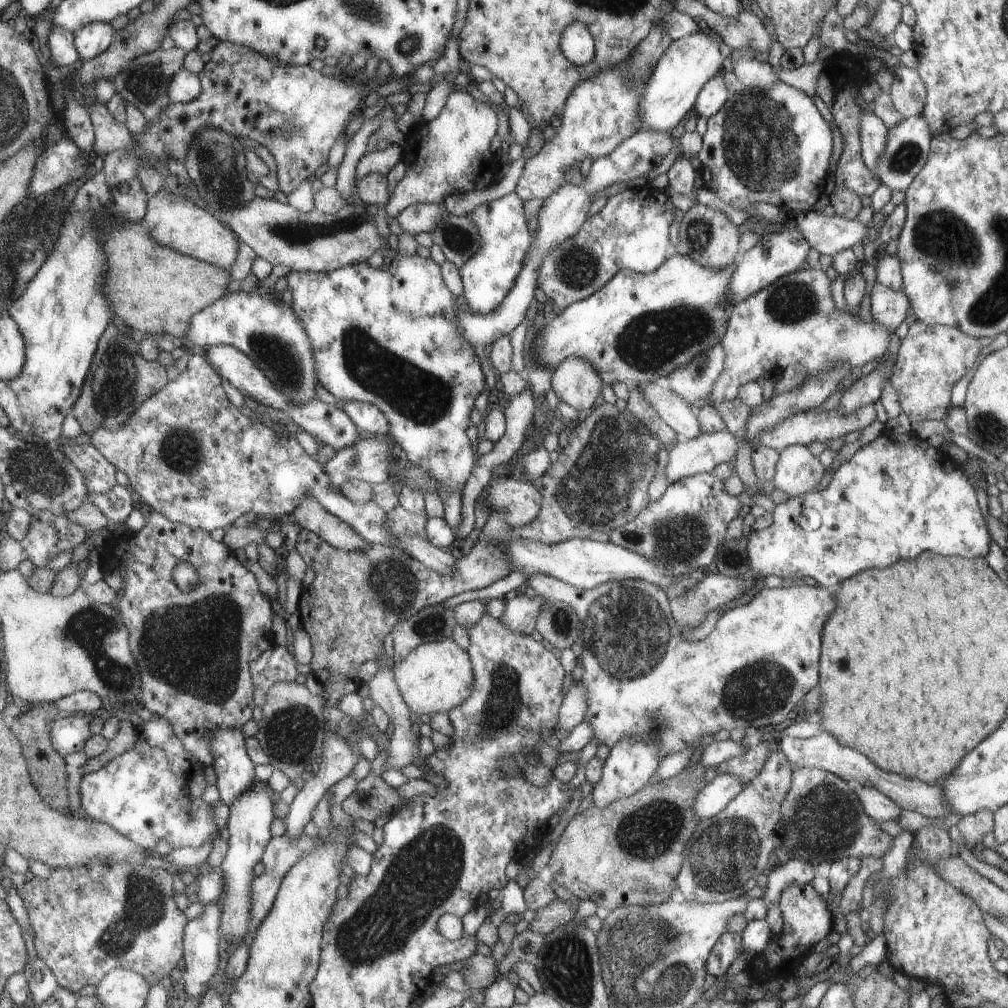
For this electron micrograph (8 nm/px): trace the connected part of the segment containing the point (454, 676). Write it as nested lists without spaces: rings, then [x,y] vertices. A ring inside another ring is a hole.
[[[439,640],[418,645],[399,662],[393,662],[392,674],[405,705],[418,715],[447,713],[461,705],[472,692],[472,661],[463,648],[451,640]]]

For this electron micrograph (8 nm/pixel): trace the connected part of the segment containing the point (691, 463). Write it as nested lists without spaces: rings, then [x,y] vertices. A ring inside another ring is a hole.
[[[726,431],[700,434],[692,440],[678,439],[667,449],[665,481],[670,485],[695,473],[709,473],[718,464],[729,462],[737,446],[739,440]]]

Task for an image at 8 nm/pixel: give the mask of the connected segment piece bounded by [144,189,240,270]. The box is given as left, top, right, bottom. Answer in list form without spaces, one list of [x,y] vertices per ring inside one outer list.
[[[162,189],[150,198],[144,220],[145,226],[149,228],[149,232],[157,242],[177,252],[225,268],[225,270],[230,270],[237,258],[239,236],[227,224],[217,220],[213,213],[193,204],[192,200],[185,196],[173,194],[171,190]]]

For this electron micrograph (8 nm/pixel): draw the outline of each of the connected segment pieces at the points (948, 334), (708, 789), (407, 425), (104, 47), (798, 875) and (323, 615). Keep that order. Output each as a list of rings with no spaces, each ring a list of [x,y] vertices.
[[[919,320],[909,326],[900,342],[888,380],[897,392],[901,411],[915,423],[928,419],[942,420],[941,416],[950,404],[952,386],[967,370],[974,368],[977,354],[983,346],[980,346],[978,338],[964,334],[956,327],[929,326]]]
[[[716,775],[696,794],[693,814],[697,815],[698,821],[715,816],[734,796],[743,790],[743,787],[741,780],[735,776]]]
[[[415,253],[412,256],[399,256],[394,258],[387,268],[371,268],[367,262],[356,263],[327,272],[288,272],[287,275],[288,290],[293,297],[292,308],[296,311],[297,316],[304,323],[305,330],[308,331],[309,338],[313,346],[316,358],[317,378],[320,379],[321,385],[338,400],[360,401],[364,400],[369,404],[377,406],[388,420],[388,433],[398,452],[405,456],[409,463],[414,466],[424,467],[429,470],[437,482],[441,482],[439,499],[443,502],[444,520],[447,522],[452,533],[455,534],[455,528],[461,526],[464,516],[461,515],[461,492],[465,485],[465,480],[469,478],[469,472],[475,464],[473,460],[473,450],[471,444],[465,436],[465,428],[469,424],[469,412],[473,408],[473,400],[479,396],[479,392],[485,390],[485,380],[483,372],[479,368],[479,360],[473,352],[474,348],[471,343],[465,342],[461,336],[456,324],[457,308],[455,308],[455,296],[445,288],[439,266],[430,258],[420,258]]]
[[[102,21],[91,22],[75,32],[75,45],[81,54],[81,61],[92,60],[107,52],[114,44],[117,32],[111,22]]]
[[[792,857],[785,864],[773,868],[764,879],[765,892],[762,900],[765,908],[778,906],[781,894],[789,884],[808,884],[813,878],[813,866],[799,858]]]
[[[308,529],[299,531],[295,548],[305,564],[316,573],[314,581],[307,588],[308,605],[310,606],[309,618],[303,618],[303,624],[307,626],[307,634],[314,652],[314,656],[308,662],[309,670],[314,673],[316,679],[323,686],[324,692],[327,693],[325,697],[326,732],[329,736],[339,734],[343,739],[350,732],[355,733],[355,731],[361,730],[361,723],[360,720],[345,716],[337,708],[337,702],[341,702],[341,697],[345,696],[347,692],[357,692],[357,686],[359,686],[357,666],[365,660],[375,660],[377,656],[384,655],[381,642],[387,632],[391,633],[391,628],[397,620],[408,618],[411,614],[417,613],[417,610],[424,609],[425,606],[441,603],[457,594],[488,586],[512,571],[507,562],[497,562],[497,560],[489,562],[489,560],[485,560],[485,556],[481,556],[481,552],[475,550],[473,558],[471,558],[471,554],[463,555],[461,564],[455,566],[453,576],[443,576],[437,570],[431,570],[423,563],[413,559],[403,549],[369,543],[365,552],[343,552]]]

